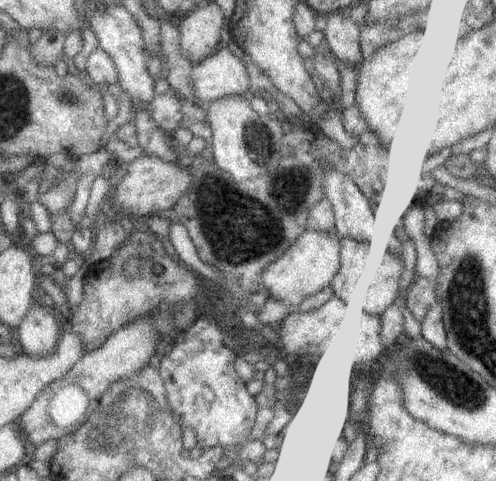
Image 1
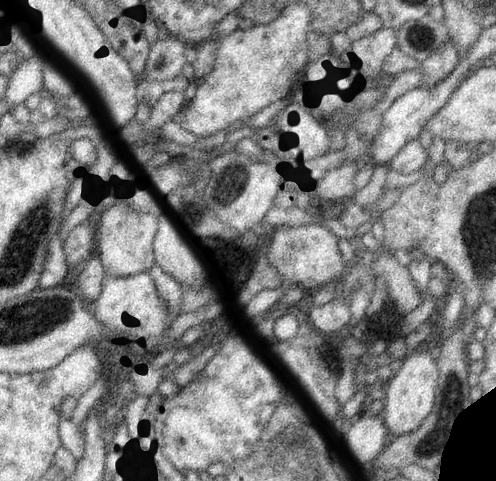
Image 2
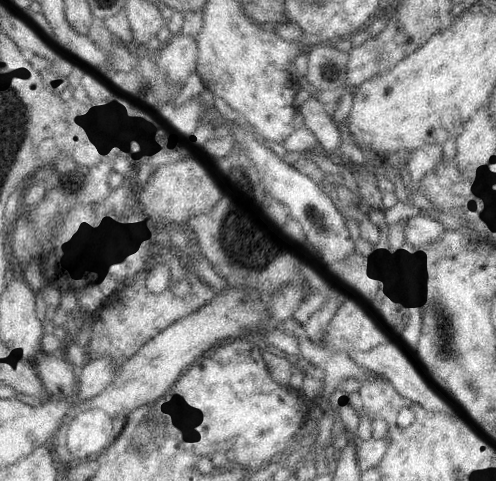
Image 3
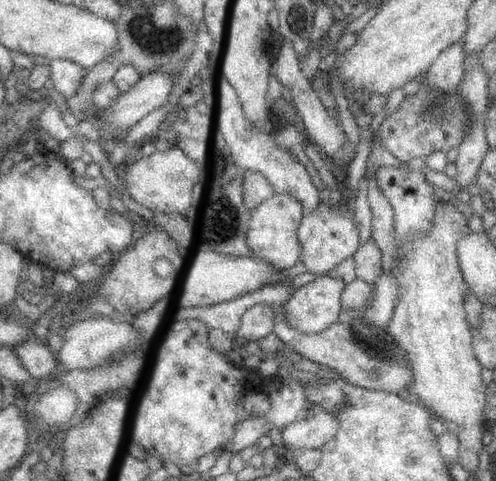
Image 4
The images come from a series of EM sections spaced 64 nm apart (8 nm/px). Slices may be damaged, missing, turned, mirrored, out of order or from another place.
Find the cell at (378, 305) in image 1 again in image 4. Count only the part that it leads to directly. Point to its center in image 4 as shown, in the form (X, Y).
(329, 235)

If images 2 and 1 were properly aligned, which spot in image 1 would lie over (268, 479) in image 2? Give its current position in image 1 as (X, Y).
(143, 441)

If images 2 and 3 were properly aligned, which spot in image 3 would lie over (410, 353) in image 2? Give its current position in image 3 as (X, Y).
(31, 288)

